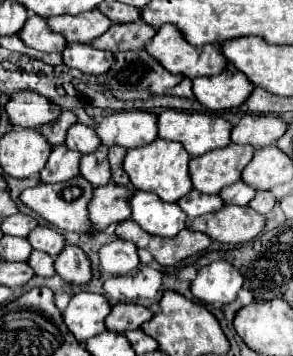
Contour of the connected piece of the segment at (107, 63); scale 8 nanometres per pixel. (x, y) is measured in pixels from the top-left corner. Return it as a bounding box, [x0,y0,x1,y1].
[62,43,116,75]

